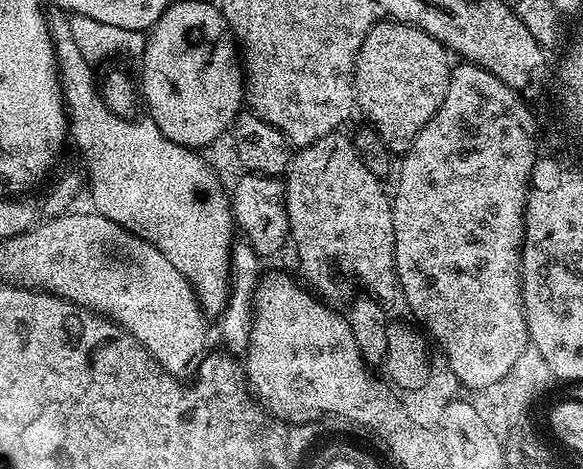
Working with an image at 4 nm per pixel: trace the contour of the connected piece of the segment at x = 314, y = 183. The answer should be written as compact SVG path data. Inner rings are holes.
M340 130L326 134L293 155L284 180L288 237L282 249L283 267L325 302L347 301L348 291L352 288L352 276L364 287L365 293L381 302L389 302L398 296L392 202L389 193L384 193L380 185L383 184L381 177L366 170L358 158L358 150L344 134Z

